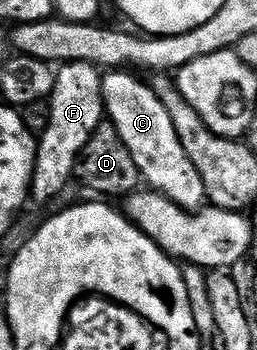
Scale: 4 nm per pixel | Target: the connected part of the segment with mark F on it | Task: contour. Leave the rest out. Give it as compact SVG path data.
M75 62L56 69L57 81L49 97L49 125L37 140L37 164L33 167L32 199L45 204L74 179L74 168L93 131L106 119L101 97L102 73L94 64Z

